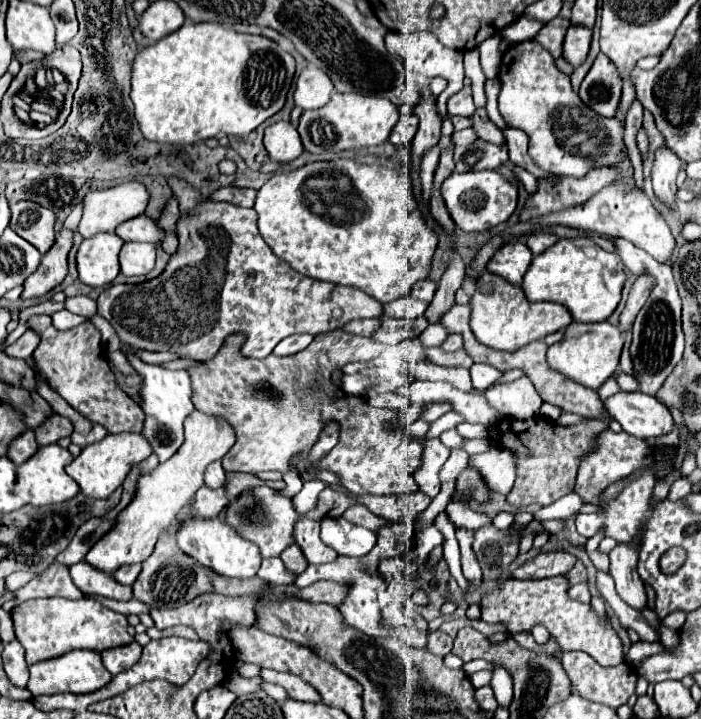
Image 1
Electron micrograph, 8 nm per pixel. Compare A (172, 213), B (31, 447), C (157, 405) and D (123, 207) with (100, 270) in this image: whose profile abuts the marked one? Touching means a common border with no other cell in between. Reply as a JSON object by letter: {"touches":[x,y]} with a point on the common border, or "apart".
{"A":"apart","B":"apart","C":"apart","D":{"touches":[99,232]}}

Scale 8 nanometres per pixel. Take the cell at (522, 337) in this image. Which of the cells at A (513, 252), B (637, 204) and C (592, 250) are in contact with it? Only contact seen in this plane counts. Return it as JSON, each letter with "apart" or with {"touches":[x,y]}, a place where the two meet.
{"A":{"touches":[503,277]},"B":{"touches":[478,276]},"C":{"touches":[547,301]}}

